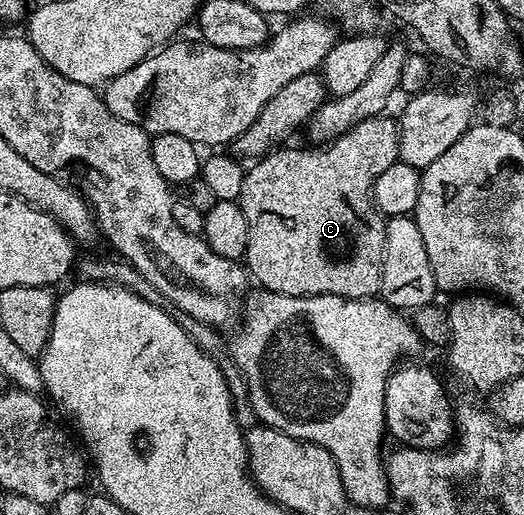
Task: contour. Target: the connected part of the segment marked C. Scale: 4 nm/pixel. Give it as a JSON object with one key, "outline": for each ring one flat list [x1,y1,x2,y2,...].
{"outline":[[381,114,371,116,362,122,358,122,346,134,342,134,336,140,325,143,323,146,308,146,312,148,284,148,288,146,280,146,268,153,267,156,259,157,255,161,253,168,249,167,244,173,244,181,242,182,242,190,240,191,239,206,242,214,246,214,246,226,250,226,250,238,248,245,244,251,244,260,246,261,247,271,250,273,251,279,260,283,259,287,265,292,273,292,274,294,290,294,291,296,317,296,318,294,334,294,342,298,354,298,355,300,366,300,375,297,380,291,380,283,382,282,382,262,384,261,384,247,386,246,386,230,384,229,384,221,386,219,383,212,376,207,374,199,374,189,376,187,376,179,384,170,390,170,390,166,400,160,400,130,395,119,391,120,391,115]]}

